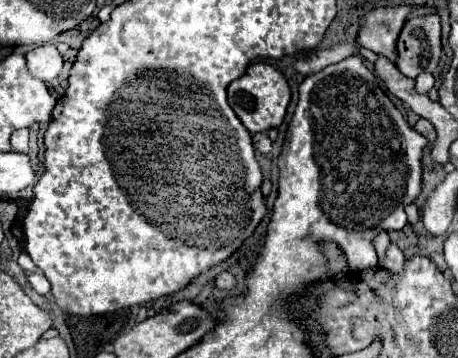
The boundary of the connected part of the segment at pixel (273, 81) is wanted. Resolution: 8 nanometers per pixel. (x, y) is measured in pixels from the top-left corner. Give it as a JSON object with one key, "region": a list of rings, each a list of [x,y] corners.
{"region":[[[256,62],[246,68],[244,76],[240,76],[228,86],[228,102],[236,112],[236,116],[242,120],[242,124],[248,128],[248,132],[256,134],[282,124],[288,102],[290,102],[290,88],[282,72],[278,72],[270,64]]]}

